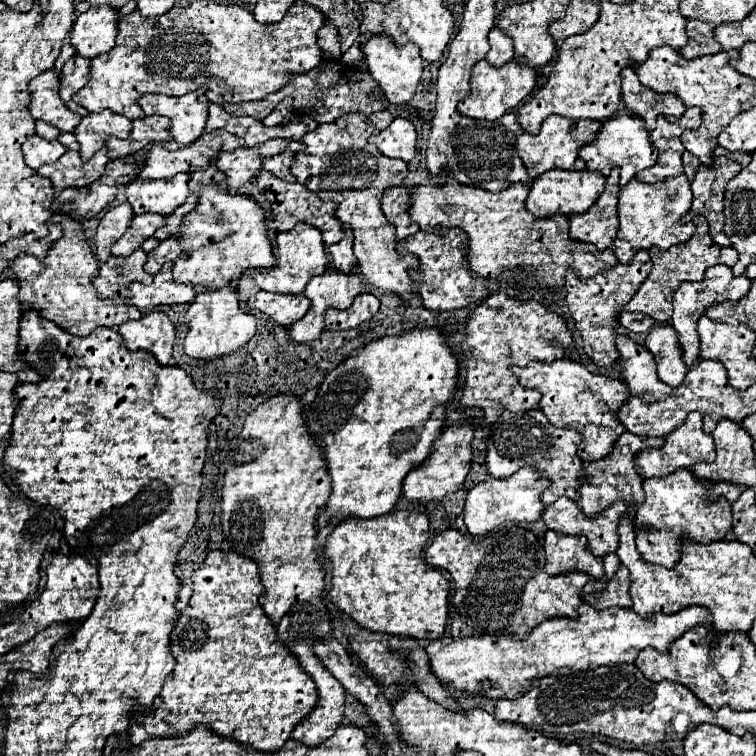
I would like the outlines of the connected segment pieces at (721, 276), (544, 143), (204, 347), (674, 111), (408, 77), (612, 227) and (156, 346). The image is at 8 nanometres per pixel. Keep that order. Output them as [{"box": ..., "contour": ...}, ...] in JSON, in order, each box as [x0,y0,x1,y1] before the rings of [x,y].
[{"box":[671,265,751,365],"contour":[[[715,265],[709,271],[705,271],[703,281],[697,283],[681,283],[677,287],[677,291],[673,293],[673,317],[671,317],[671,325],[675,327],[677,335],[679,335],[679,343],[683,347],[683,361],[687,365],[691,365],[697,357],[699,357],[699,335],[697,335],[697,319],[705,313],[705,309],[713,303],[721,303],[725,299],[729,301],[739,301],[747,291],[749,291],[751,281],[747,279],[747,275],[743,273],[741,277],[733,277],[731,267],[725,265]]]},{"box":[517,115,599,177],"contour":[[[551,115],[543,121],[541,129],[537,135],[531,133],[523,133],[517,137],[517,153],[523,161],[523,165],[529,171],[529,177],[539,177],[541,173],[549,171],[549,169],[585,169],[585,161],[579,159],[577,149],[581,145],[585,145],[587,141],[593,139],[595,131],[599,129],[599,121],[593,119],[579,119],[579,121],[571,121],[559,115]]]},{"box":[185,285,257,359],"contour":[[[225,285],[225,289],[205,289],[195,297],[195,301],[189,305],[187,311],[187,337],[185,337],[185,353],[195,359],[213,359],[227,353],[233,353],[241,345],[245,345],[257,329],[257,319],[253,315],[247,315],[239,307],[237,291],[231,285]]]},{"box":[621,67,685,131],"contour":[[[625,67],[621,71],[621,95],[629,111],[645,119],[645,127],[649,131],[655,129],[655,119],[657,115],[667,115],[667,117],[681,117],[685,111],[685,105],[673,97],[673,95],[663,95],[663,93],[653,93],[649,87],[645,87],[635,71],[631,67]]]},{"box":[363,37,423,105],"contour":[[[371,37],[365,43],[363,51],[365,51],[367,71],[377,81],[377,85],[383,89],[389,103],[395,103],[395,105],[407,103],[415,95],[415,89],[423,75],[423,59],[419,55],[417,45],[407,43],[403,47],[397,47],[397,45],[393,45],[393,41],[389,37]]]},{"box":[569,171,619,251],"contour":[[[619,171],[607,177],[605,191],[585,213],[569,217],[571,237],[579,241],[593,243],[599,251],[613,247],[617,231],[617,191],[619,191]]]},{"box":[119,311,175,365],"contour":[[[151,311],[141,319],[127,321],[119,327],[119,335],[129,351],[151,351],[161,365],[171,361],[171,349],[175,341],[175,329],[171,319],[163,311]]]}]

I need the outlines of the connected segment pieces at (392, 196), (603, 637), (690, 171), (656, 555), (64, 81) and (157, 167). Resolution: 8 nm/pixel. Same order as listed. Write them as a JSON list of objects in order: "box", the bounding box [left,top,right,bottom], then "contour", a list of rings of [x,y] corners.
[{"box":[381,187,421,239],"contour":[[[391,187],[385,191],[381,199],[383,213],[391,225],[397,229],[397,239],[405,239],[419,231],[421,227],[409,217],[409,189],[407,187]]]},{"box":[427,603,715,699],"contour":[[[581,603],[579,605],[579,617],[571,619],[571,617],[553,617],[549,621],[543,621],[541,625],[537,625],[523,641],[509,637],[509,635],[481,635],[481,637],[461,637],[455,639],[451,643],[443,643],[441,639],[433,641],[427,645],[427,655],[431,661],[431,671],[433,675],[437,675],[439,679],[445,677],[445,683],[451,685],[455,691],[465,691],[465,693],[479,693],[483,697],[489,699],[515,699],[519,693],[523,693],[527,689],[529,681],[553,675],[563,671],[563,667],[571,669],[571,671],[587,671],[587,669],[595,669],[599,665],[615,665],[615,663],[633,663],[637,653],[641,649],[653,647],[657,651],[667,651],[687,629],[703,625],[709,631],[709,639],[715,639],[715,629],[713,629],[713,621],[711,621],[711,613],[705,607],[693,605],[689,609],[683,609],[681,613],[673,613],[673,615],[663,615],[657,613],[653,619],[645,621],[643,617],[639,617],[633,609],[627,607],[617,607],[617,609],[603,609],[597,611],[593,609],[589,603]]]},{"box":[683,151,701,179],"contour":[[[685,151],[685,153],[683,153],[683,165],[685,165],[685,175],[687,175],[689,179],[693,179],[695,171],[697,171],[697,167],[699,167],[701,163],[699,163],[699,159],[697,159],[693,153]]]},{"box":[635,469,731,567],"contour":[[[677,469],[673,475],[661,479],[645,479],[645,501],[637,509],[635,531],[637,549],[647,563],[673,567],[679,561],[679,539],[683,535],[699,543],[721,541],[731,531],[731,503],[725,497],[709,499],[711,481],[697,479],[689,469]]]},{"box":[59,57,89,103],"contour":[[[71,57],[63,69],[61,69],[61,77],[59,77],[59,97],[69,103],[73,93],[77,93],[85,83],[89,81],[89,61],[83,57]]]},{"box":[141,129,245,179],"contour":[[[223,129],[205,133],[189,147],[179,147],[173,151],[161,145],[151,145],[151,149],[145,155],[145,163],[141,167],[141,177],[165,179],[181,171],[193,173],[195,169],[205,169],[209,165],[209,159],[215,157],[219,151],[233,151],[241,145],[245,145],[241,137],[225,133]]]}]

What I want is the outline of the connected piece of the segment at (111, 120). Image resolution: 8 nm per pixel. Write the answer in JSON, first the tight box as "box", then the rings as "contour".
{"box":[73,111,131,161],"contour":[[[101,111],[101,113],[89,113],[81,119],[73,135],[77,137],[77,143],[81,145],[79,153],[87,161],[97,149],[105,145],[107,135],[115,135],[119,139],[125,139],[131,133],[131,121],[127,117],[121,117],[113,111]]]}

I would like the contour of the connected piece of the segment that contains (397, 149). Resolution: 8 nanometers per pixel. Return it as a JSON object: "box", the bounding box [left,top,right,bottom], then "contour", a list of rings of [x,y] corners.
{"box":[369,117,417,161],"contour":[[[397,117],[387,129],[383,129],[379,135],[373,135],[369,141],[387,157],[411,161],[415,155],[417,129],[409,119]]]}

